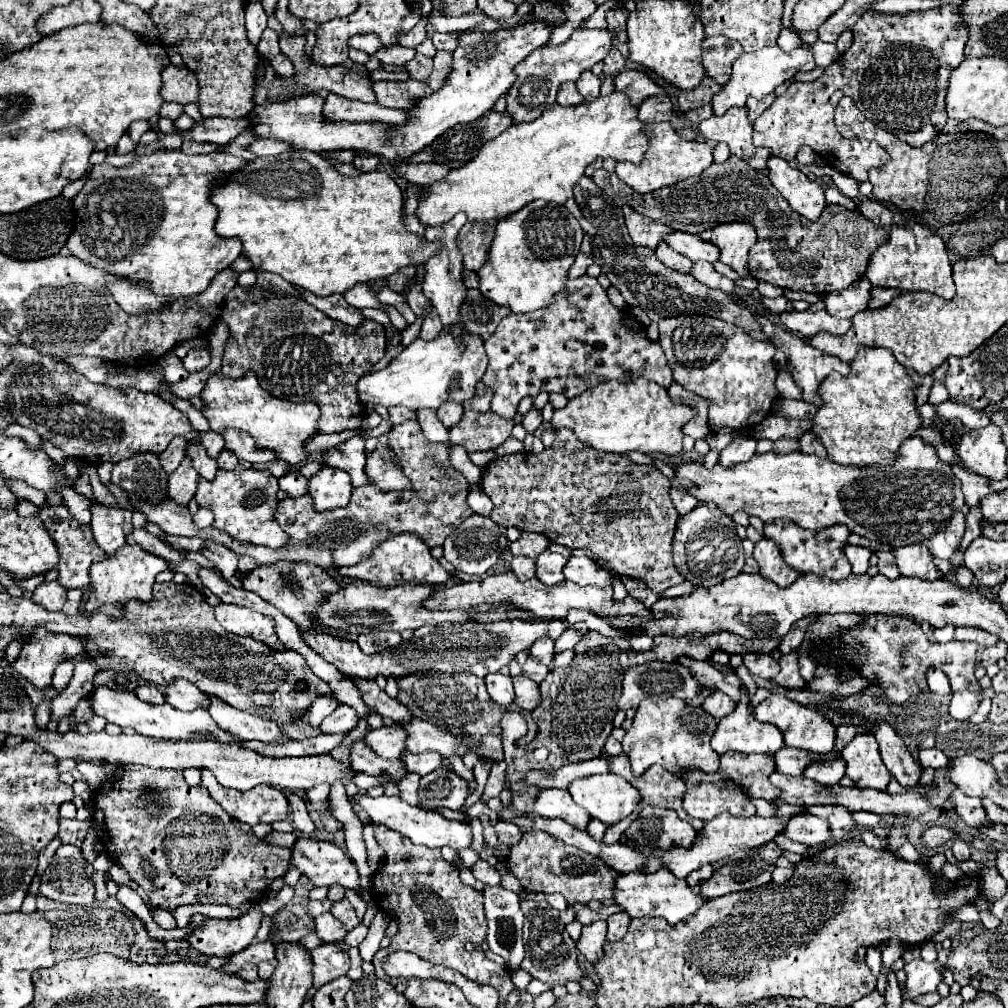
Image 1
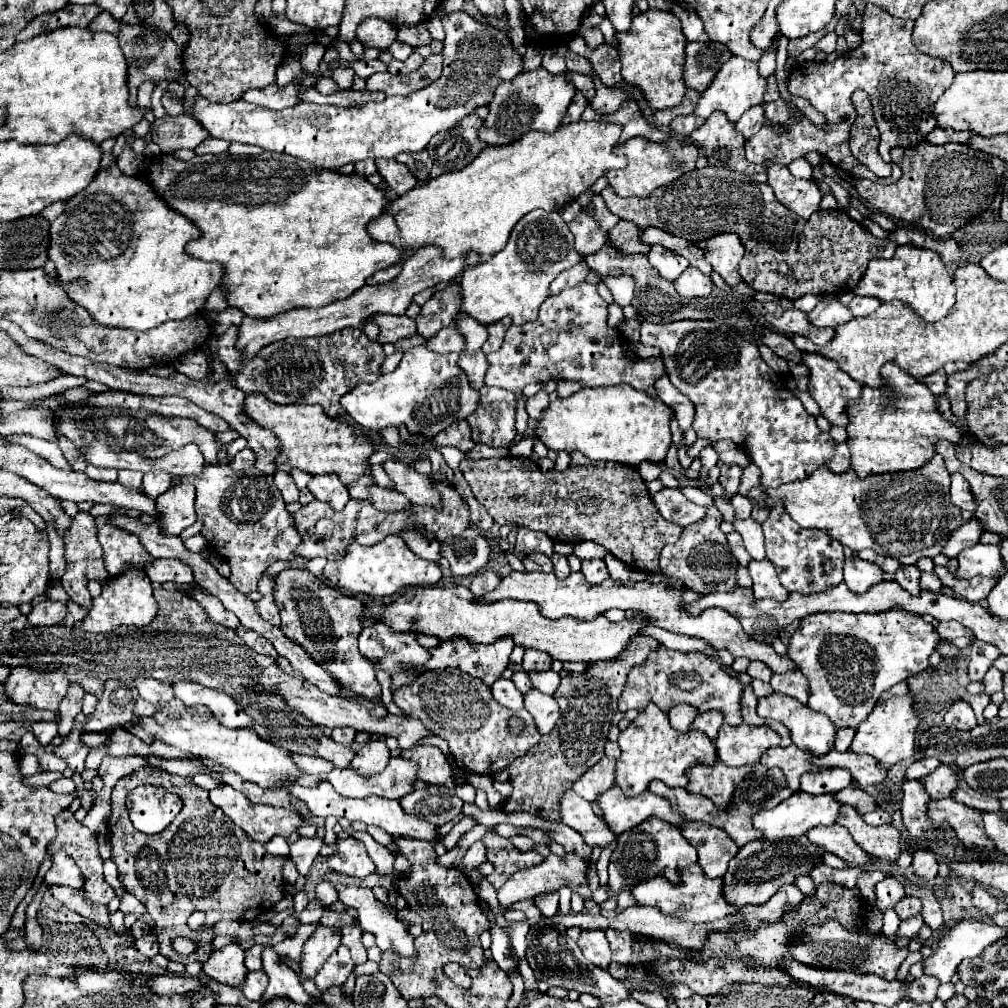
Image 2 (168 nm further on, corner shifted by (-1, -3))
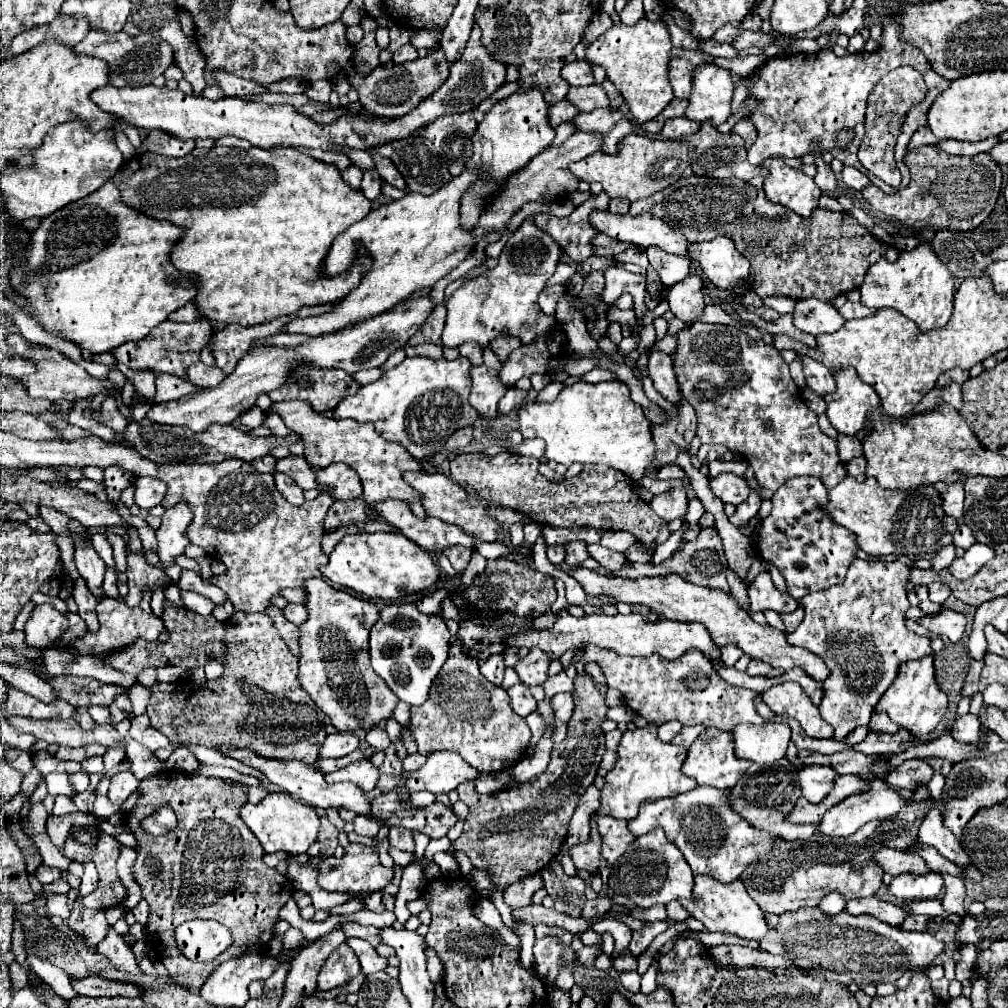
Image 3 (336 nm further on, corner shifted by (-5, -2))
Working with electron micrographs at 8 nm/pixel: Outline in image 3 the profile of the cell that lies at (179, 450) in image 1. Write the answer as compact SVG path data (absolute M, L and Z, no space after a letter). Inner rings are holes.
M137 477L135 481L135 503L141 509L151 509L159 505L165 497L167 485L155 477Z

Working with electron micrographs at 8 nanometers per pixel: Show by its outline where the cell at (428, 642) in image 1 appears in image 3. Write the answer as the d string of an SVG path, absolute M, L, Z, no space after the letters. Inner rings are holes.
M493 655L489 657L483 665L481 665L481 673L487 681L491 681L493 685L501 687L503 681L503 673L505 673L505 663L503 663L503 655Z

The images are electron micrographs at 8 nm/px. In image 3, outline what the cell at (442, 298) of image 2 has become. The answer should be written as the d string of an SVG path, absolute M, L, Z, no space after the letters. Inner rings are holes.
M437 305L435 313L431 313L427 317L427 321L419 329L419 333L415 333L415 337L411 337L409 345L421 345L421 343L441 345L441 331L443 331L443 325L445 325L445 313L447 313L445 305Z

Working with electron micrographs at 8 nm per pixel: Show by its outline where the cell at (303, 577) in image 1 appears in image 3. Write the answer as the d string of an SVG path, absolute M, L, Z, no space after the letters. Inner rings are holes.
M323 579L305 583L309 619L299 627L299 683L331 719L333 727L343 731L371 731L385 725L393 717L399 699L387 683L371 669L369 663L369 631L379 617L379 609L365 599L353 597L347 591L333 589Z

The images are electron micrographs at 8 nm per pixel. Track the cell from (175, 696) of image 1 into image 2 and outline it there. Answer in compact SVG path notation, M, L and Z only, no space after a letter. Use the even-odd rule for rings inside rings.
M141 678L135 680L135 688L139 690L139 696L151 704L167 704L175 698L173 686L171 684L163 684L155 678Z

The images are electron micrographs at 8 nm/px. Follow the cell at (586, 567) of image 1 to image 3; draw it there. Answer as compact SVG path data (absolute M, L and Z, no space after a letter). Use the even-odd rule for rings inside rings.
M589 545L589 553L593 559L597 559L601 563L601 567L607 571L607 573L615 573L623 567L623 563L627 561L625 553L617 553L617 551L611 551L603 545Z

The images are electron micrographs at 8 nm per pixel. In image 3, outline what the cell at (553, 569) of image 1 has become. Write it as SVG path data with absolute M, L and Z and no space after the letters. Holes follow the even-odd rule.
M573 541L573 543L567 545L567 557L565 557L565 563L567 563L567 565L577 567L577 565L581 565L587 557L589 557L589 553L587 553L587 543L585 543L585 541Z

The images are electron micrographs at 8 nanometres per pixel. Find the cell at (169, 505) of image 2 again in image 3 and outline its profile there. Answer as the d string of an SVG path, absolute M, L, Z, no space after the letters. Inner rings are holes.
M179 503L165 511L163 523L157 529L157 555L161 567L169 567L175 563L175 557L185 553L185 547L191 543L185 535L187 525L191 523L193 513L185 503Z

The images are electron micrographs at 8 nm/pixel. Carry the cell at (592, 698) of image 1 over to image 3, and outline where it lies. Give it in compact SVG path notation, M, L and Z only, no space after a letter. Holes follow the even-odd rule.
M577 675L573 689L575 711L569 719L569 731L561 743L561 751L551 755L547 769L535 777L535 783L527 785L527 791L519 791L517 795L517 789L509 789L507 793L495 793L495 799L485 801L477 799L475 791L471 793L471 785L461 783L457 787L459 799L469 807L469 815L461 837L455 841L455 849L465 853L473 867L489 869L499 887L507 887L523 877L539 873L559 855L569 829L569 819L581 795L593 783L605 753L605 737L599 729L607 713L605 693L607 685L599 685L589 677Z

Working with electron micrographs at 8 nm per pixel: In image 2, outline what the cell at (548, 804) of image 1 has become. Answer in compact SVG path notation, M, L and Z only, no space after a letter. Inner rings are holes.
M567 790L567 794L563 794L559 810L563 814L563 824L571 826L573 830L577 830L583 840L589 846L607 846L609 842L613 842L613 832L607 828L605 820L599 818L593 808L591 802L583 800L581 796L577 796L573 790Z

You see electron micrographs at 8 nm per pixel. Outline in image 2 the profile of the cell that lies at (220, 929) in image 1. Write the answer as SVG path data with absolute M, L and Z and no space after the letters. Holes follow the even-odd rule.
M227 944L209 956L209 960L203 964L203 972L211 980L241 988L247 974L243 960L245 960L245 950L241 948L241 944Z

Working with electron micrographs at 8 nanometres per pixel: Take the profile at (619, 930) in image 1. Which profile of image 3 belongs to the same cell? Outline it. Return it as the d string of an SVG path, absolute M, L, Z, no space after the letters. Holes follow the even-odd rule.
M625 949L625 951L621 953L621 957L613 961L613 967L615 967L617 971L635 971L635 969L637 969L637 957L633 957L633 955L629 953L629 949Z

